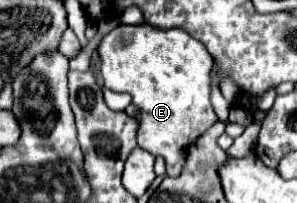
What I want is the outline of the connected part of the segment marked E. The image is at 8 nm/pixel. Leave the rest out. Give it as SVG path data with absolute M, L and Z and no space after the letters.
M120 24L102 38L96 52L100 56L100 74L104 78L104 86L114 92L130 94L132 104L138 106L138 112L134 114L134 118L138 120L138 146L154 156L162 156L166 160L168 176L180 176L186 162L188 146L196 142L196 138L200 138L200 134L204 134L214 122L218 122L218 116L214 114L214 108L210 104L212 56L208 54L206 46L180 28L160 30L150 24Z

